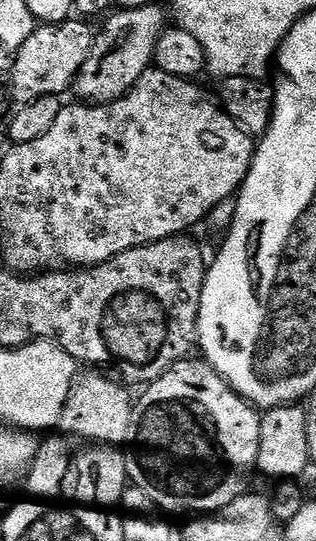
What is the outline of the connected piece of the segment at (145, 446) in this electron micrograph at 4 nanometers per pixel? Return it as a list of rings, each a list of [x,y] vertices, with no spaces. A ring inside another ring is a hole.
[[[205,359],[190,360],[178,361],[168,372],[160,375],[160,379],[145,386],[141,390],[142,398],[133,402],[124,446],[126,476],[133,488],[147,493],[159,510],[167,514],[213,515],[228,507],[232,499],[242,496],[250,472],[255,472],[262,413],[244,400]]]

